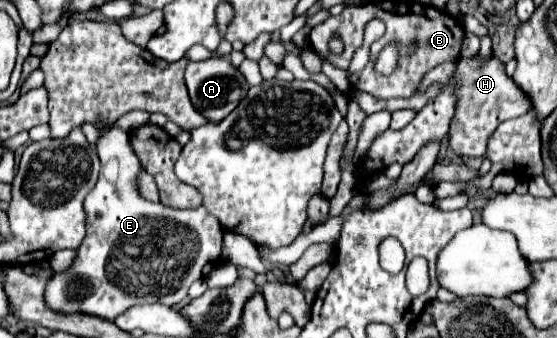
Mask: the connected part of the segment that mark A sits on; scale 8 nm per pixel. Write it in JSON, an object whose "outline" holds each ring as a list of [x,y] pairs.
{"outline":[[[223,56],[209,58],[203,62],[189,62],[185,68],[185,82],[187,82],[193,106],[211,122],[223,120],[233,108],[237,108],[239,100],[243,100],[243,96],[247,96],[247,90],[249,90],[249,84],[245,76],[239,72],[239,68],[233,66]]]}

